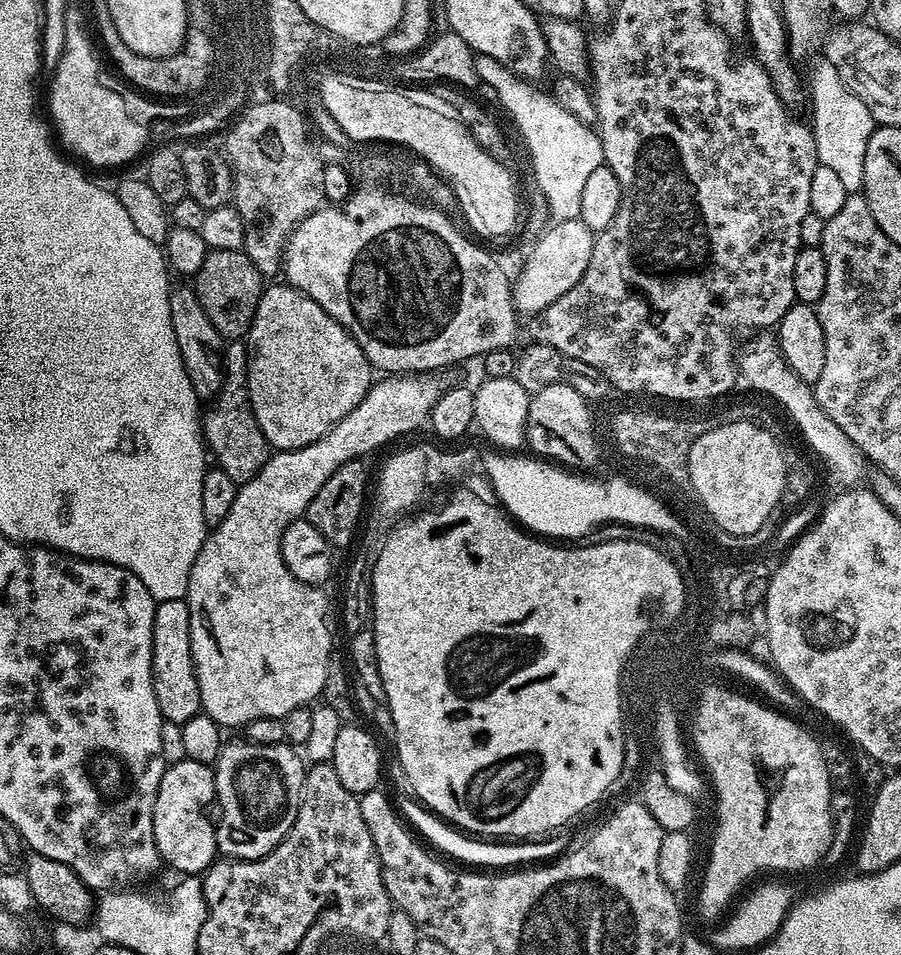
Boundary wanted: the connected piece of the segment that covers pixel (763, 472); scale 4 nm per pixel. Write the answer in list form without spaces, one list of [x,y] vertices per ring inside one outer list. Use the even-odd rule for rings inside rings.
[[[750,419],[709,427],[689,452],[689,472],[694,490],[714,523],[734,536],[754,534],[781,507],[786,473],[780,444],[767,427]]]

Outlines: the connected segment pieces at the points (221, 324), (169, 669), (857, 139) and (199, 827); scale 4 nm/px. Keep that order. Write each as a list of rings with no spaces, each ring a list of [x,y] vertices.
[[[211,249],[206,254],[200,269],[194,277],[198,302],[206,310],[214,330],[225,341],[236,340],[245,335],[252,326],[256,304],[262,291],[262,273],[254,266],[252,259],[243,250]]]
[[[157,603],[156,622],[152,627],[152,686],[160,715],[167,723],[182,725],[190,718],[201,715],[196,668],[192,665],[192,639],[190,638],[190,626],[188,625],[188,609],[183,603]]]
[[[818,73],[810,88],[816,159],[819,165],[835,171],[844,188],[854,194],[863,187],[866,142],[876,125],[866,105],[841,82],[838,75],[827,73]]]
[[[185,758],[165,767],[154,798],[152,833],[161,861],[179,874],[203,874],[217,859],[216,824],[207,812],[215,798],[216,777],[209,765]]]

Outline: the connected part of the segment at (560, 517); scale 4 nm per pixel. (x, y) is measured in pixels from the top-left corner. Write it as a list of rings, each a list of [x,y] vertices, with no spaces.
[[[490,450],[483,455],[484,472],[491,480],[500,500],[504,504],[505,511],[525,529],[540,536],[554,540],[580,538],[580,530],[591,530],[601,524],[622,523],[634,525],[638,528],[647,528],[652,522],[652,512],[656,501],[635,482],[629,479],[618,478],[614,486],[607,488],[606,485],[594,478],[586,478],[584,474],[573,472],[559,465],[550,463],[543,459],[524,455],[518,452],[501,452]]]

